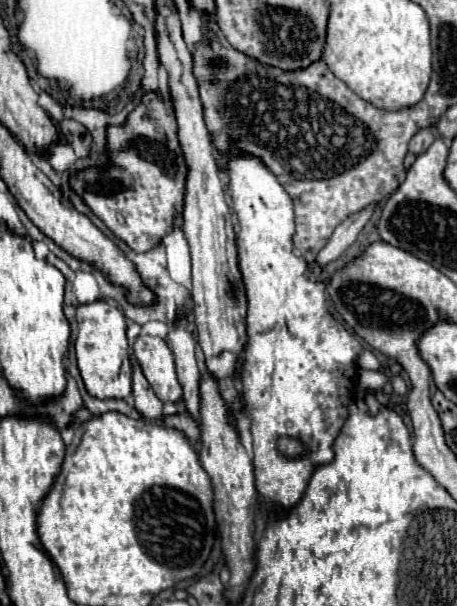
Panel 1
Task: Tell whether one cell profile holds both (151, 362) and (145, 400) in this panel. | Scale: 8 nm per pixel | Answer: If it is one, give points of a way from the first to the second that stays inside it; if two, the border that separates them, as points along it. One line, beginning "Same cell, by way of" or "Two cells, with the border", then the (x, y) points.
Two cells, with the border (132, 354), (140, 363), (144, 376), (150, 383), (154, 394), (163, 403)

